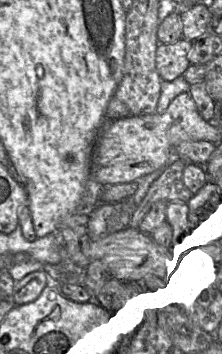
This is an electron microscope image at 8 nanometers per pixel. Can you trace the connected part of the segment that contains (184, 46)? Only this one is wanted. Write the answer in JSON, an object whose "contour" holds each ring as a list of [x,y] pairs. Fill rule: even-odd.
{"contour":[[[186,39],[176,44],[158,45],[156,51],[156,67],[162,80],[172,82],[179,77],[184,77],[184,73],[191,65],[188,55],[193,43]]]}

